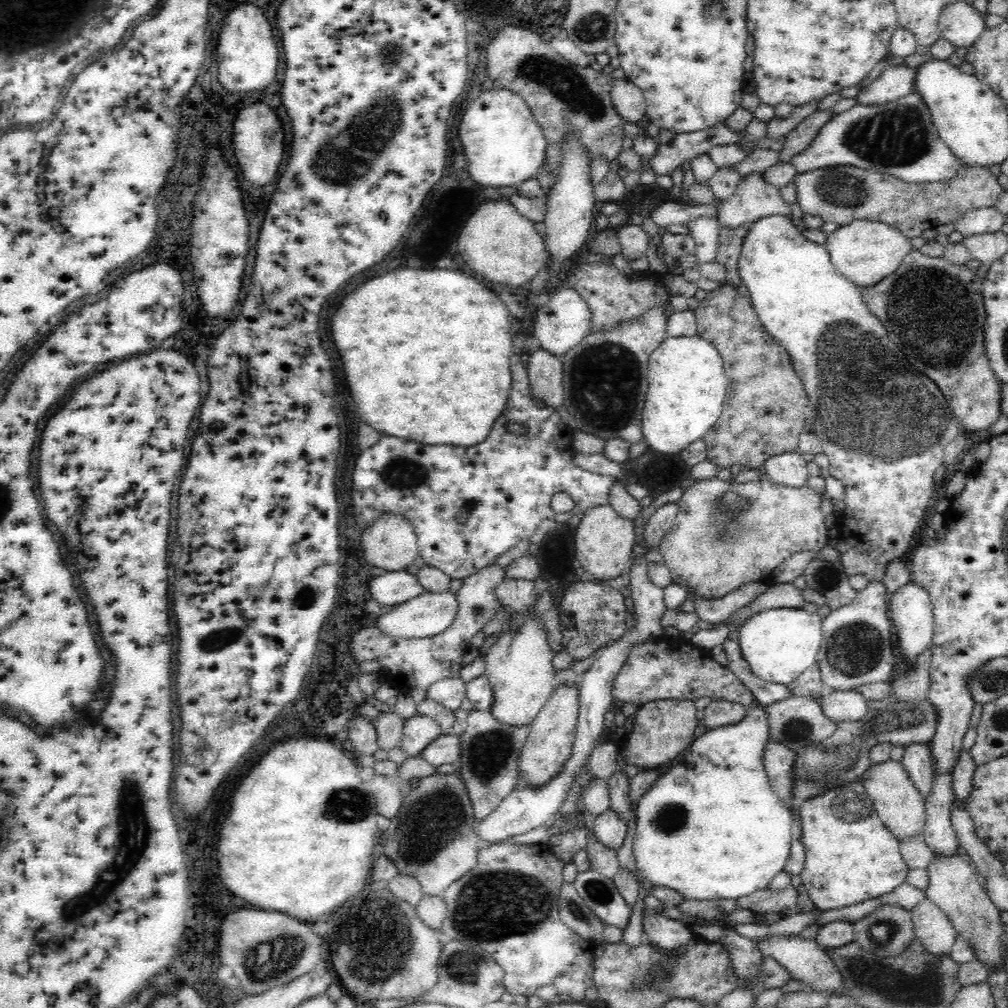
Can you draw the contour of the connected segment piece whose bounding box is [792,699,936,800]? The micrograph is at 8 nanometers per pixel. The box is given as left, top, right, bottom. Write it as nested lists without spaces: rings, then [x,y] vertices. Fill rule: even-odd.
[[[929,699],[913,703],[910,701],[894,701],[882,710],[869,710],[864,718],[854,722],[839,722],[832,736],[822,742],[817,742],[797,750],[795,765],[793,766],[793,782],[795,786],[792,794],[796,798],[810,798],[816,794],[822,794],[828,788],[842,786],[850,780],[861,778],[863,772],[872,764],[869,757],[869,749],[878,742],[891,742],[893,745],[902,746],[913,745],[916,743],[928,743],[932,740],[936,730],[936,709],[930,704]]]

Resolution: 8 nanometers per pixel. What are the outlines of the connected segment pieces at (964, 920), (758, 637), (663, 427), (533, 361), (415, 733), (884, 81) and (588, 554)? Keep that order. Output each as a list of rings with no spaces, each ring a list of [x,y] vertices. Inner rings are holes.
[[[932,850],[932,860],[925,869],[928,872],[927,897],[942,909],[951,920],[955,930],[974,947],[976,959],[980,959],[987,968],[997,966],[1002,969],[1004,925],[1000,921],[1000,909],[990,901],[988,893],[984,893],[979,874],[959,851],[950,856],[936,856]]]
[[[772,608],[758,612],[737,627],[740,653],[758,678],[790,684],[816,663],[822,644],[821,622],[817,612],[808,612],[803,608]]]
[[[700,336],[667,337],[661,346],[652,352],[649,360],[648,393],[645,395],[641,423],[644,442],[648,448],[678,454],[691,442],[702,438],[720,418],[724,400],[726,400],[728,378],[722,370],[722,360],[717,349]]]
[[[539,348],[529,354],[526,370],[533,397],[549,407],[562,406],[563,366],[560,358]]]
[[[416,713],[404,722],[401,746],[408,756],[418,757],[422,748],[442,734],[440,725],[433,718]]]
[[[895,61],[892,66],[885,68],[870,86],[859,91],[854,99],[856,103],[868,105],[883,105],[895,101],[913,91],[914,74],[916,67],[909,68],[901,61]]]
[[[604,504],[583,512],[575,528],[575,556],[584,571],[587,570],[600,581],[608,581],[629,569],[636,541],[632,520],[620,516],[609,504]]]

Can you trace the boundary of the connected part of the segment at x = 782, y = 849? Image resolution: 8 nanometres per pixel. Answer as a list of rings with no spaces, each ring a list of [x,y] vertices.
[[[754,704],[748,707],[745,717],[736,724],[720,726],[714,729],[707,729],[705,733],[691,742],[691,745],[682,754],[680,762],[668,766],[666,772],[654,780],[654,784],[642,794],[638,799],[636,816],[636,834],[634,834],[633,855],[636,861],[636,870],[640,873],[644,881],[644,888],[639,889],[639,897],[636,904],[630,910],[628,924],[623,931],[622,942],[629,948],[638,948],[640,944],[645,943],[645,932],[643,928],[643,901],[642,899],[650,891],[650,886],[666,886],[677,890],[684,898],[692,900],[716,900],[719,898],[740,898],[756,892],[756,890],[766,889],[776,874],[784,871],[788,857],[790,856],[792,841],[792,813],[790,808],[783,806],[783,803],[773,793],[770,786],[765,766],[763,765],[763,752],[766,743],[770,739],[768,734],[768,715],[764,705]]]

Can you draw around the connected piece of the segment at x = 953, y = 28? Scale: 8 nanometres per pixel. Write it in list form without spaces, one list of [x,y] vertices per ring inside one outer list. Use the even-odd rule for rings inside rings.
[[[964,1],[954,2],[942,9],[939,29],[941,37],[956,48],[969,47],[985,30],[982,13]]]

